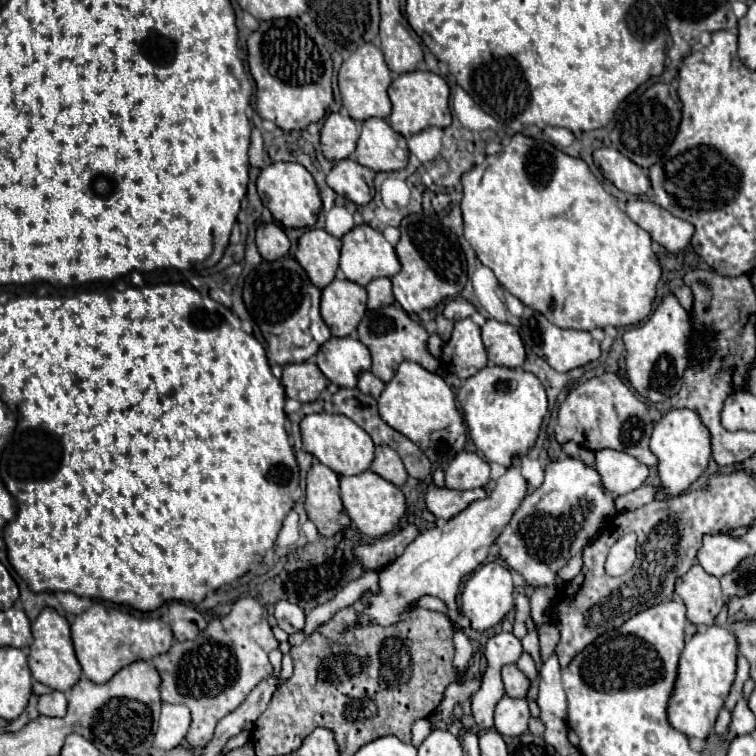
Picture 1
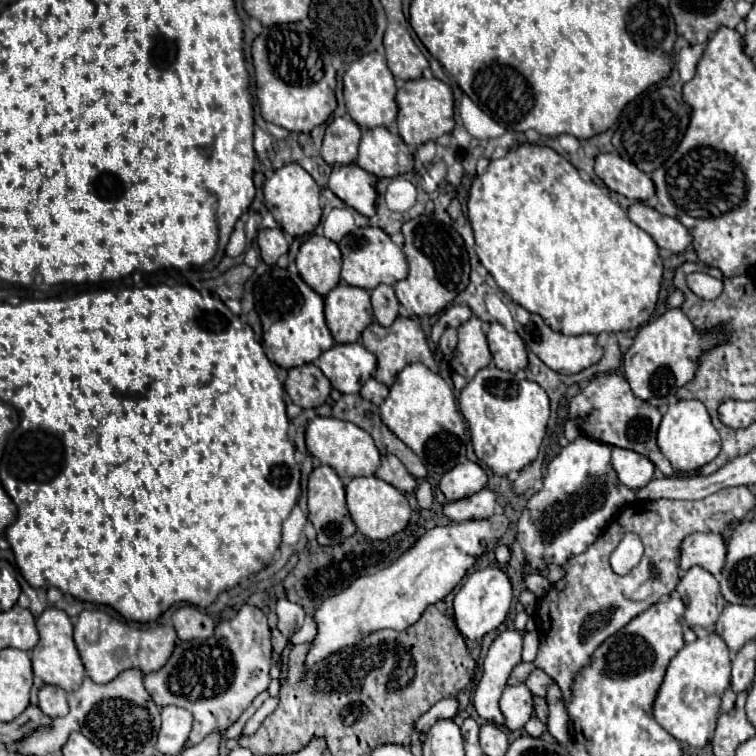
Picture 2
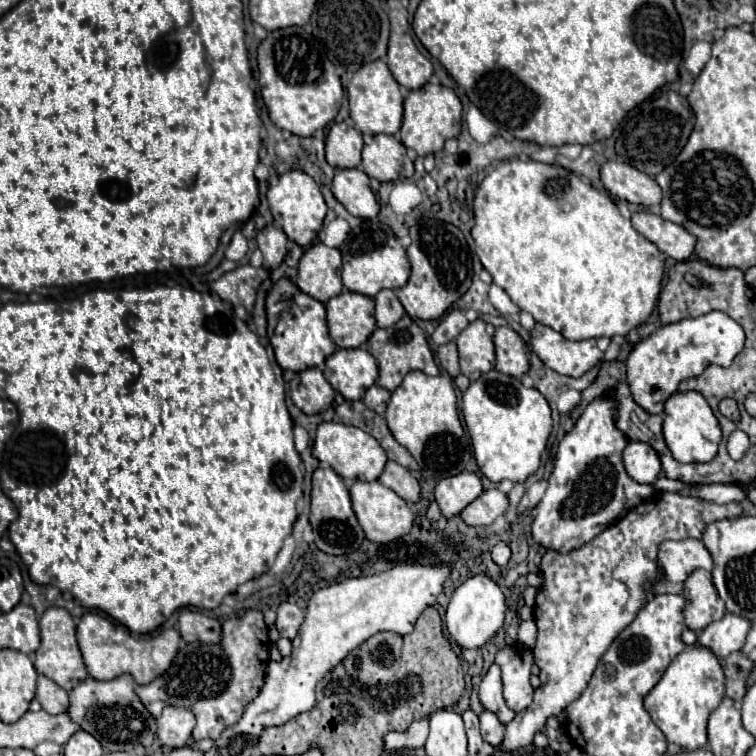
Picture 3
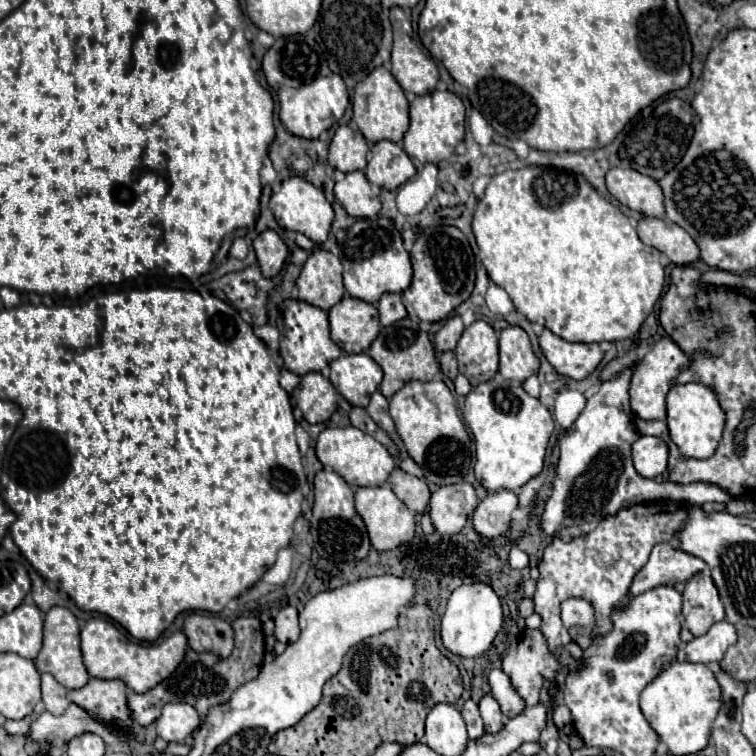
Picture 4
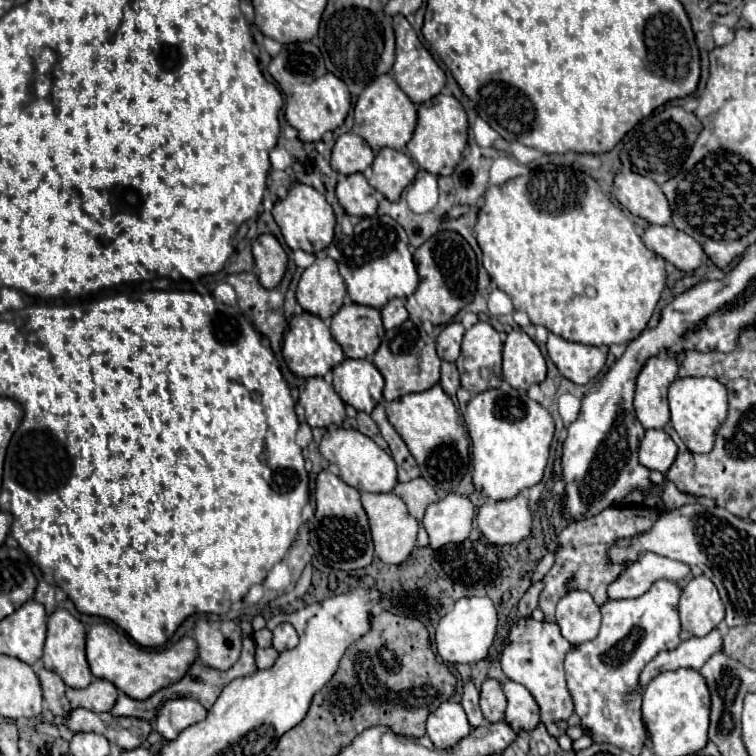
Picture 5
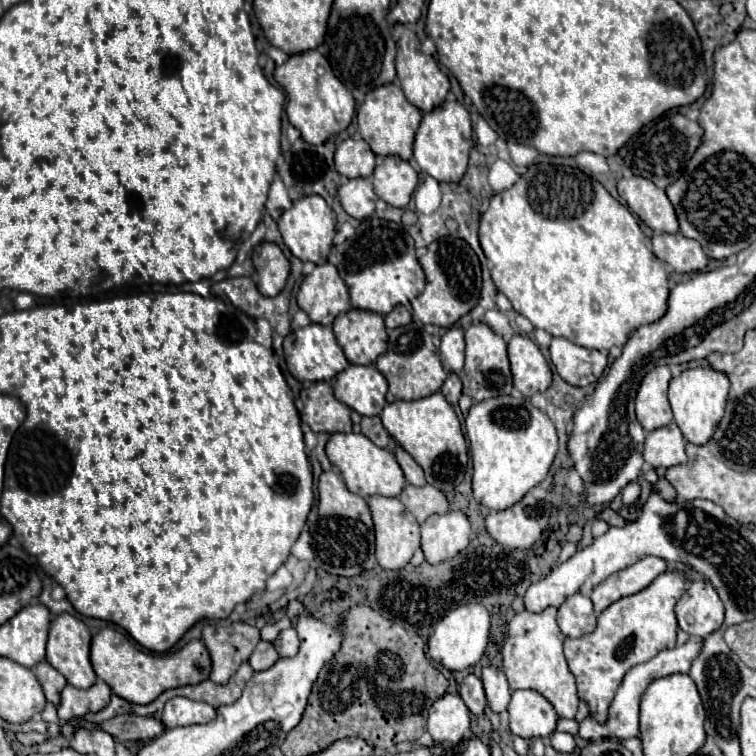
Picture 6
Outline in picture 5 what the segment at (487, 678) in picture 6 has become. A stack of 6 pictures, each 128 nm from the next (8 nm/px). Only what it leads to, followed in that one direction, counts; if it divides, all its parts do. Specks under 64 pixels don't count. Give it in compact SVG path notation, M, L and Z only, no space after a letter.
M488 678L482 684L482 690L480 690L480 710L482 710L484 718L488 722L492 722L492 724L504 720L506 700L504 700L504 692L502 692L498 680Z

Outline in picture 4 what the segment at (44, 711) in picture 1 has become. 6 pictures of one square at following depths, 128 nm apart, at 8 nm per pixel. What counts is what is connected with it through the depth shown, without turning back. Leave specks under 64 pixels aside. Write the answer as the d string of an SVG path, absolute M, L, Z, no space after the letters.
M42 674L42 702L50 714L60 716L70 706L66 694L68 690L52 674Z

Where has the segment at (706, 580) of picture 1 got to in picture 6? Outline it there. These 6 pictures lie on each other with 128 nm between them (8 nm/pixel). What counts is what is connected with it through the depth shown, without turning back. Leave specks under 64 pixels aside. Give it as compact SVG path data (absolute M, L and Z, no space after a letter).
M696 580L676 604L680 628L696 638L716 632L724 620L724 605L706 580Z

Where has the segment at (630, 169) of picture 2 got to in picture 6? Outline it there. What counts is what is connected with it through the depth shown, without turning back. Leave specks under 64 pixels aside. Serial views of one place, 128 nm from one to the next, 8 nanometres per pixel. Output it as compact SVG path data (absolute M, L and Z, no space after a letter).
M642 176L622 178L618 182L618 194L654 232L678 232L678 220L666 192L656 188L650 180L644 180Z

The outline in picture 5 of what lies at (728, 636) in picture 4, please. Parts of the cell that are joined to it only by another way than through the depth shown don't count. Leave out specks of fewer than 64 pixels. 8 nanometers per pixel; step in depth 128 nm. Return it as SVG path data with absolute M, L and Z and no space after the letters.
M714 628L710 634L682 642L676 650L660 652L640 674L640 684L648 684L654 676L658 676L664 670L676 670L676 668L696 668L700 670L704 662L716 654L722 652L722 634L718 628Z

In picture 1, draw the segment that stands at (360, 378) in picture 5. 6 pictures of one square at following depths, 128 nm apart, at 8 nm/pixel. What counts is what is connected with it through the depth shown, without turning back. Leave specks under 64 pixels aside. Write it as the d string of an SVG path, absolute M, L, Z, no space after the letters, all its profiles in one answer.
M344 336L344 338L330 338L324 342L316 354L318 368L322 374L340 388L356 388L358 376L364 370L370 370L370 356L368 348L360 344L360 340Z

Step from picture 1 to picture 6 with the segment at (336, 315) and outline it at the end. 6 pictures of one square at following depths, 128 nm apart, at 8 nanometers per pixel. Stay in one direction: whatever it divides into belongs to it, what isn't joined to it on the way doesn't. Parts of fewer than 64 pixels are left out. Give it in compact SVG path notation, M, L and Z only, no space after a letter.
M350 308L334 320L334 334L352 364L374 364L386 352L388 334L376 312Z

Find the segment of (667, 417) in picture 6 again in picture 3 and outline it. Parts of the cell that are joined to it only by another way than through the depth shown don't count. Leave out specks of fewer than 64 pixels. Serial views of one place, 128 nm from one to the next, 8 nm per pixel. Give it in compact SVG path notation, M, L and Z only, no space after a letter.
M710 312L704 314L700 318L688 318L688 320L680 320L680 322L672 322L672 324L664 324L660 326L654 334L650 334L648 338L644 338L642 342L638 342L628 358L626 358L626 368L628 368L628 386L630 392L634 396L634 402L638 406L642 406L646 412L650 414L662 414L664 412L664 404L666 400L678 390L678 384L686 378L696 378L704 372L706 366L710 364L720 364L720 366L730 366L732 360L736 358L736 354L744 348L746 342L746 334L744 328L734 322L728 314L724 312Z

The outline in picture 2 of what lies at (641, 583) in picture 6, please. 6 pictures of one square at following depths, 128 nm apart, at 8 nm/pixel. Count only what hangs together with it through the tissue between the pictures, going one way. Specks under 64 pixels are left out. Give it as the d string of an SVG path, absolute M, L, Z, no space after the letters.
M696 532L684 540L680 560L682 570L700 566L718 578L724 564L726 564L726 538L722 534Z

